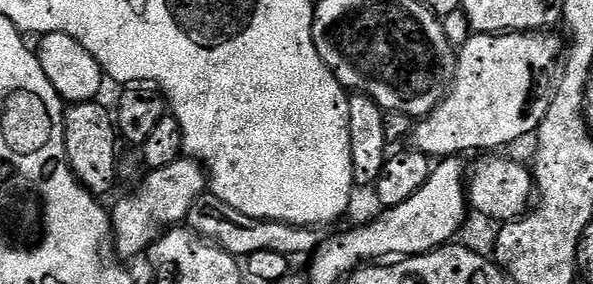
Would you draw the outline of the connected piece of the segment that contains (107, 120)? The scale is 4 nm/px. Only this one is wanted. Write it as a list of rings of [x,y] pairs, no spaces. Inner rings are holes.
[[[101,100],[85,101],[70,105],[64,112],[64,143],[68,163],[76,179],[88,192],[103,195],[114,185],[118,177],[118,145],[120,138],[113,112],[101,105]]]

